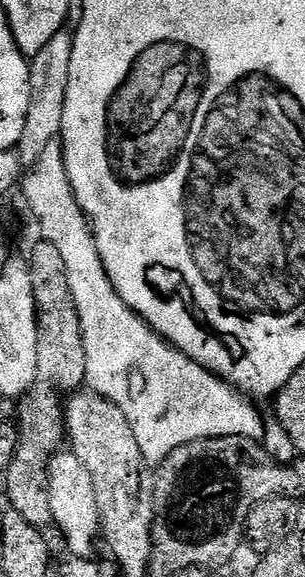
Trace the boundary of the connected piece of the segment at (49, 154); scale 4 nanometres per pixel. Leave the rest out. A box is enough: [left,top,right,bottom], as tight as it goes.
[23,140,266,467]

